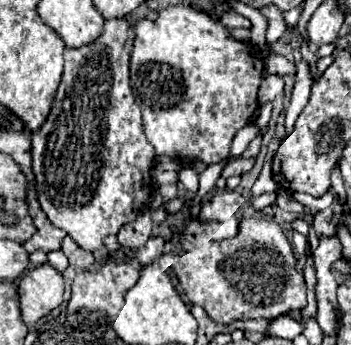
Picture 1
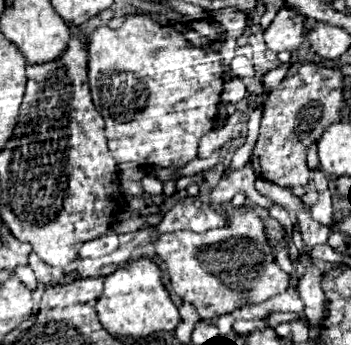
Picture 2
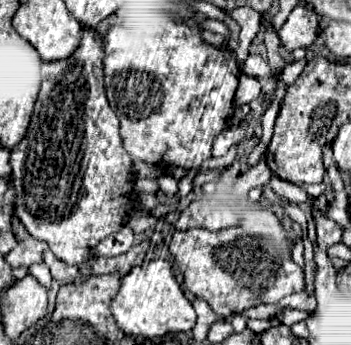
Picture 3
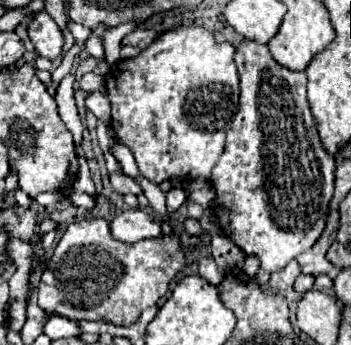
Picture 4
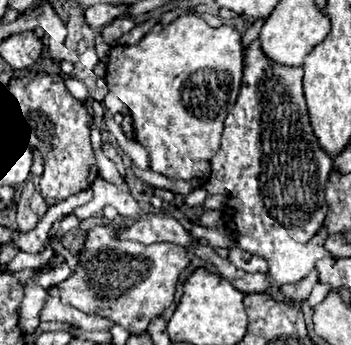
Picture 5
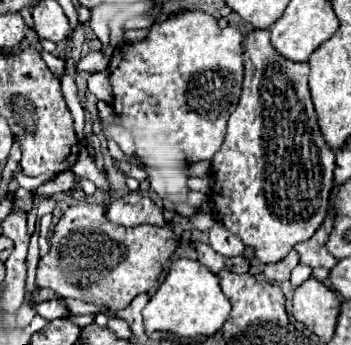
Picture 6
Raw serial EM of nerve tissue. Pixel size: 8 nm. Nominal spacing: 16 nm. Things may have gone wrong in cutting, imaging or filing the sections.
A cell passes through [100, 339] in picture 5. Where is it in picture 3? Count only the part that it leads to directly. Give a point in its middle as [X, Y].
[257, 325]

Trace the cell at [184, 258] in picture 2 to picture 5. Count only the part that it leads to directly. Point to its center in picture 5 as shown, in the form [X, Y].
[131, 283]

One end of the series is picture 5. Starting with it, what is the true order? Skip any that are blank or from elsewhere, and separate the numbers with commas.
5, 2, 3, 6, 1, 4

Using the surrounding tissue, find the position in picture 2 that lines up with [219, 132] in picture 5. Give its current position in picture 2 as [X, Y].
[108, 133]

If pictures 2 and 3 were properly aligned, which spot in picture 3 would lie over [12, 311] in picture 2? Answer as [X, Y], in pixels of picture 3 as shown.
[28, 310]

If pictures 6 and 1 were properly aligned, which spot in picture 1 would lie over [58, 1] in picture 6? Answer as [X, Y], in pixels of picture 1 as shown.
[319, 6]

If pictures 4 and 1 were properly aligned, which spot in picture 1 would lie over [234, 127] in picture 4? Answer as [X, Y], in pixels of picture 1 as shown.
[133, 105]

